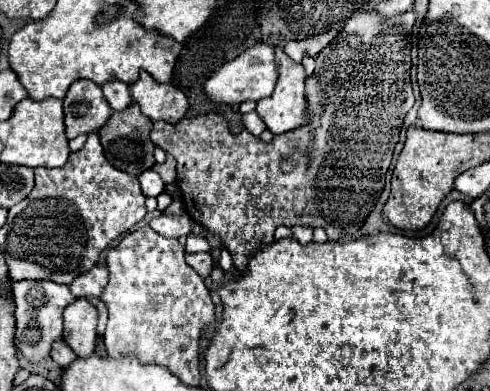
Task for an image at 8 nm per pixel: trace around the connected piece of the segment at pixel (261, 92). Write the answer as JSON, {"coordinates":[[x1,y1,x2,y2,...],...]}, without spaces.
{"coordinates":[[261,42,261,44,245,50,235,60,225,62,223,66,219,66,211,74,211,78,205,80,203,92,213,104,239,106,239,104,249,102,249,100,257,102,261,98,269,98,269,94,273,94,275,82,277,82,277,70,275,70,275,64,273,64,273,46]]}

